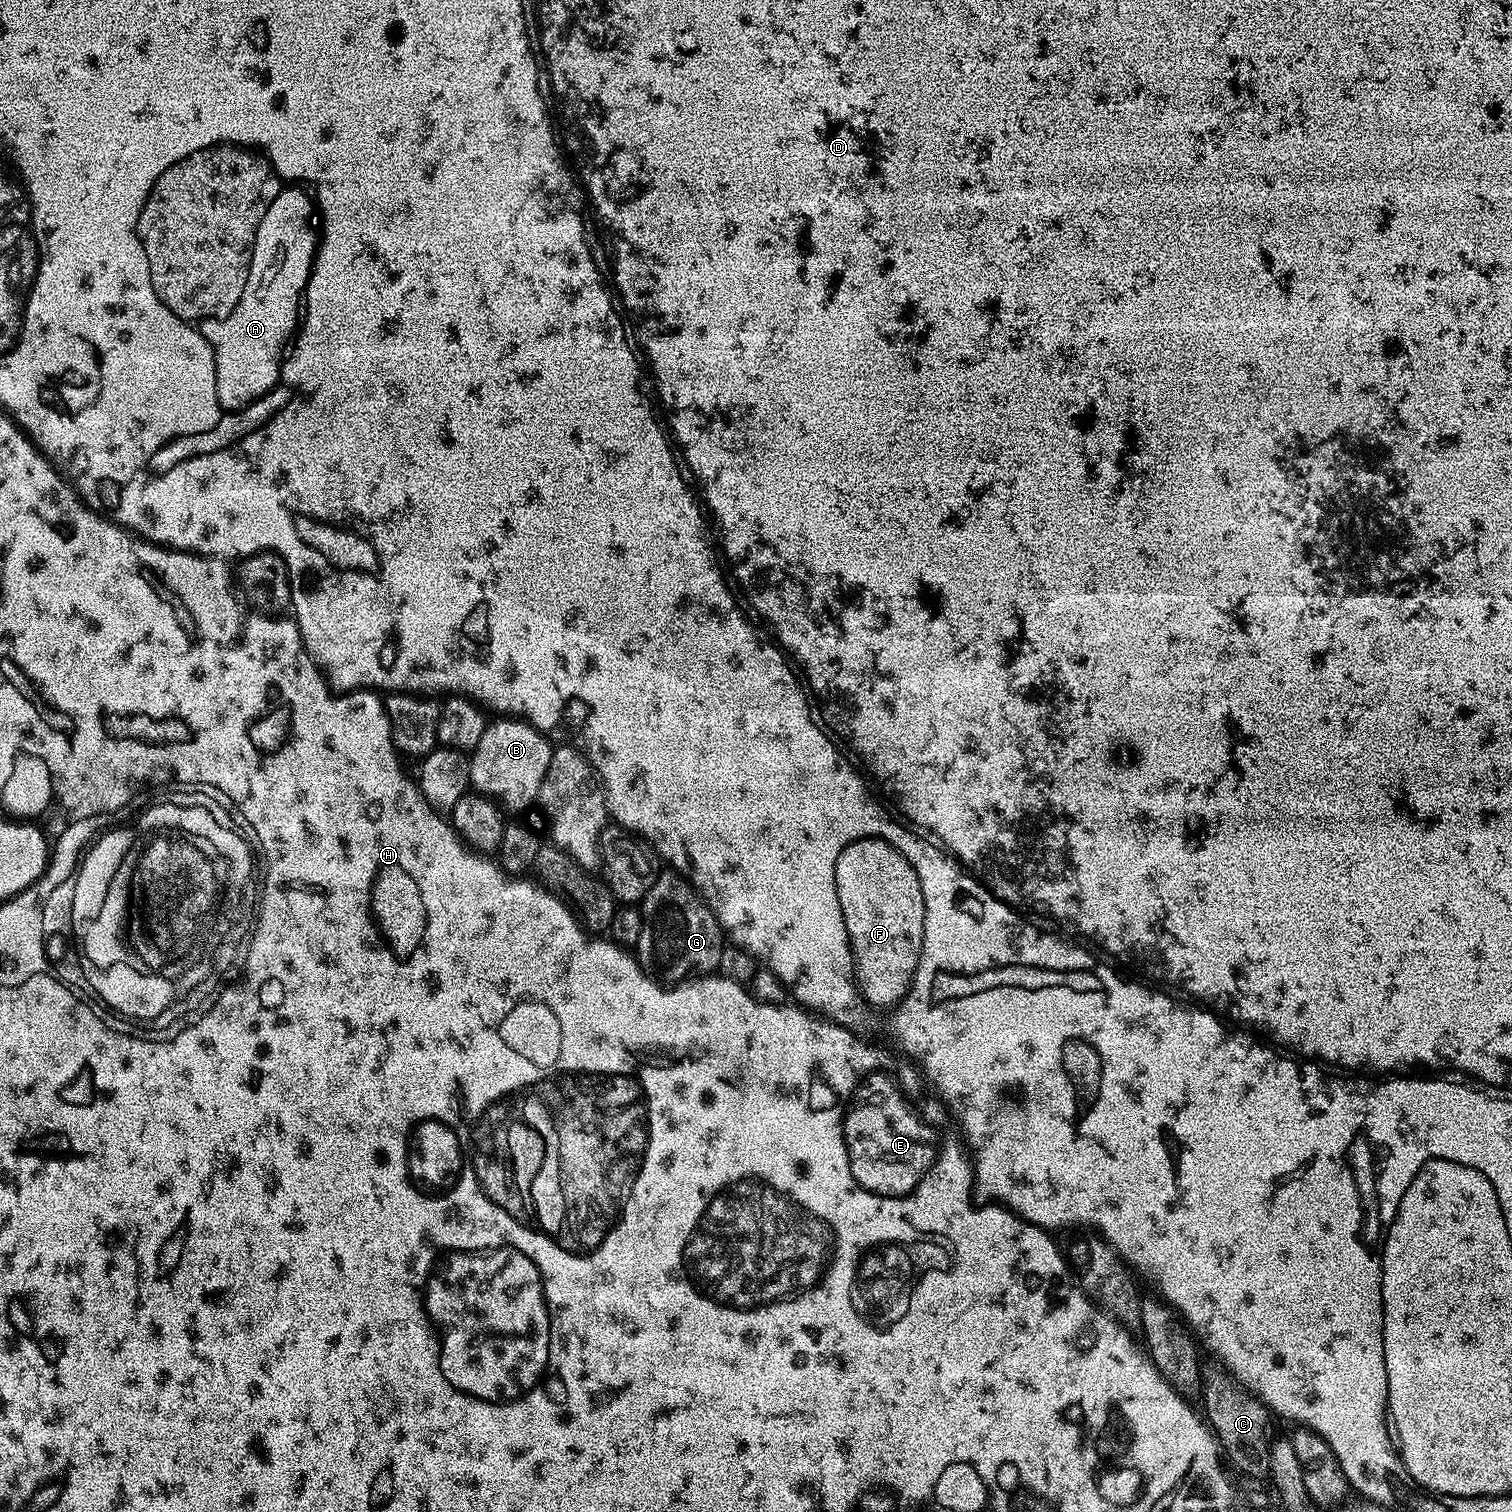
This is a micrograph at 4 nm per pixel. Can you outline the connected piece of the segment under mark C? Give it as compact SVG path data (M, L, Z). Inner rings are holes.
M1205 1363L1202 1368L1203 1415L1206 1417L1207 1423L1213 1432L1216 1430L1220 1431L1224 1443L1231 1447L1231 1452L1234 1453L1236 1461L1242 1462L1246 1460L1246 1452L1259 1454L1265 1449L1266 1443L1270 1441L1270 1435L1268 1435L1270 1410L1257 1396L1253 1396L1233 1376L1225 1372L1219 1363L1208 1363Z

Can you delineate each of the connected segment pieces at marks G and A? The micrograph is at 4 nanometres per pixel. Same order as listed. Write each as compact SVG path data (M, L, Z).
M664 870L659 873L650 886L648 893L639 905L642 917L642 934L638 934L638 942L634 955L640 964L640 969L647 976L655 978L665 986L675 986L685 982L695 981L701 976L711 976L719 969L722 962L722 950L726 946L723 928L716 920L716 915L708 909L699 892L692 887L685 877L675 870Z
M300 186L281 187L279 194L270 202L266 214L262 214L262 222L258 222L258 230L252 247L250 274L246 278L246 290L242 290L242 298L238 306L230 314L219 318L203 319L198 327L214 354L214 370L216 371L216 397L225 413L239 413L239 408L255 402L264 396L272 387L280 384L280 366L285 355L284 343L293 335L302 312L302 301L306 296L308 275L312 273L312 261L316 258L318 247L317 229L312 229L314 220L314 200L303 192Z

